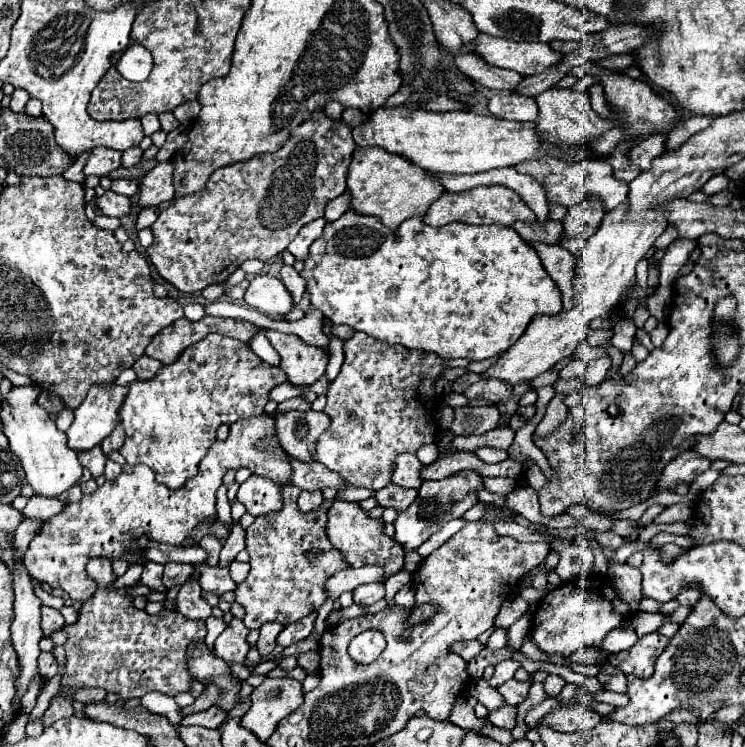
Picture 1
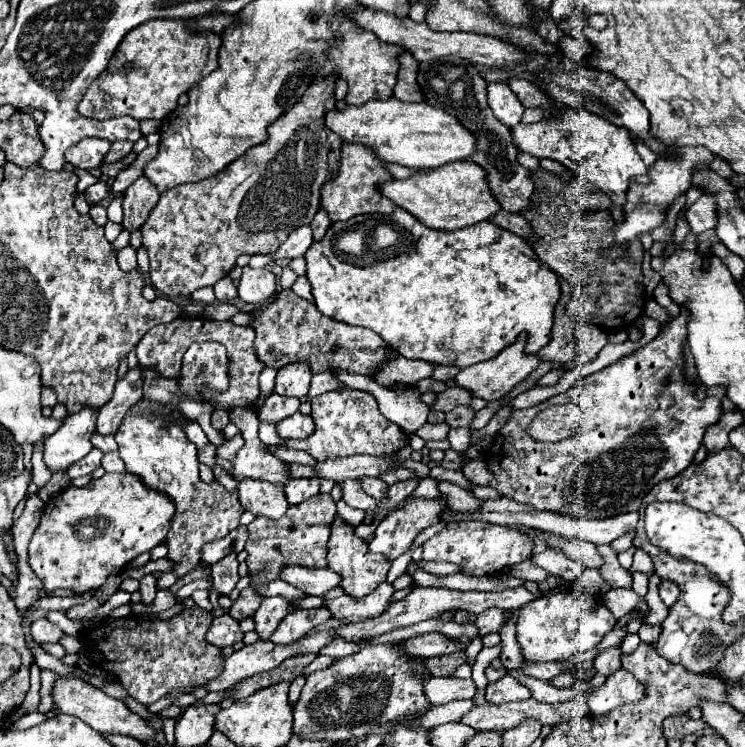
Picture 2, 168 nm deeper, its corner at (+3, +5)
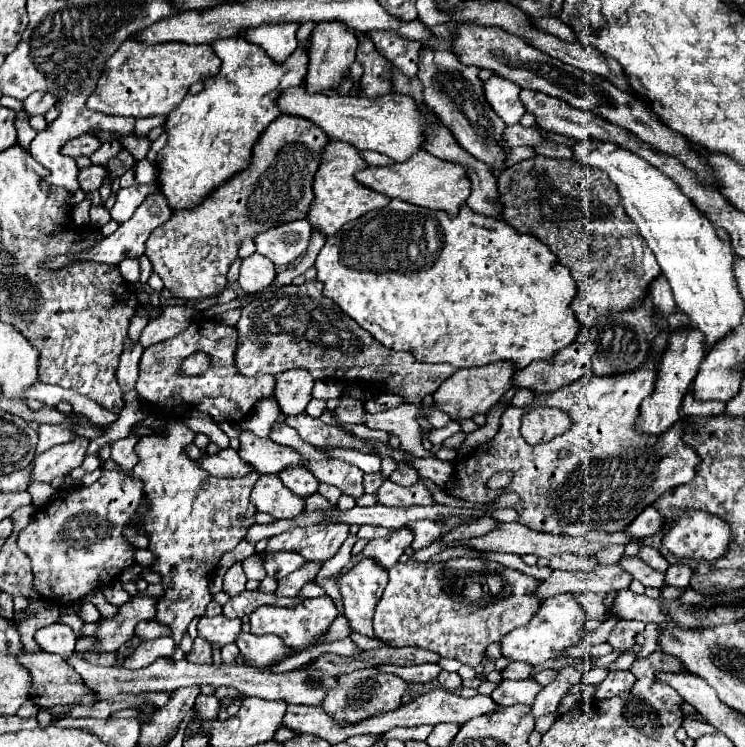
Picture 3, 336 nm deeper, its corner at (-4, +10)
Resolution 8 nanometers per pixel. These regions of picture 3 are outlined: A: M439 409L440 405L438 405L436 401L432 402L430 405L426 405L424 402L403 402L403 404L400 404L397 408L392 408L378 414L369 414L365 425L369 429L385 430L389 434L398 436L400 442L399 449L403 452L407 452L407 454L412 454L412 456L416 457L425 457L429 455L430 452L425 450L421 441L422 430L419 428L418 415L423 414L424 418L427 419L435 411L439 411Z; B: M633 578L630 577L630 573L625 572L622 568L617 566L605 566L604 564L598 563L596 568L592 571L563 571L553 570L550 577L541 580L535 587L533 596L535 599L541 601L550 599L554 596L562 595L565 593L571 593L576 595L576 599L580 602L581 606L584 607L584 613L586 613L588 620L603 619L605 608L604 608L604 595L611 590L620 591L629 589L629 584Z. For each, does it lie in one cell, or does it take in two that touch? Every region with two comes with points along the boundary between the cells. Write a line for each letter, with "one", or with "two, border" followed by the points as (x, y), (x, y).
A: one
B: two, border (576, 595), (584, 590), (591, 590), (603, 595)

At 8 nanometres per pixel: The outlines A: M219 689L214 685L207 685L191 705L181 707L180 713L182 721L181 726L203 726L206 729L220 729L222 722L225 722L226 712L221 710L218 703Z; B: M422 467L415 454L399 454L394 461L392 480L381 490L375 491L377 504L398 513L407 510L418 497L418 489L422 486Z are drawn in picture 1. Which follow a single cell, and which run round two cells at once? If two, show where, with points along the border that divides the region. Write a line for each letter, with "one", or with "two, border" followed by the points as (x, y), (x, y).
A: two, border (215, 705), (199, 711), (183, 717)
B: two, border (390, 481), (404, 487), (415, 487), (417, 489)

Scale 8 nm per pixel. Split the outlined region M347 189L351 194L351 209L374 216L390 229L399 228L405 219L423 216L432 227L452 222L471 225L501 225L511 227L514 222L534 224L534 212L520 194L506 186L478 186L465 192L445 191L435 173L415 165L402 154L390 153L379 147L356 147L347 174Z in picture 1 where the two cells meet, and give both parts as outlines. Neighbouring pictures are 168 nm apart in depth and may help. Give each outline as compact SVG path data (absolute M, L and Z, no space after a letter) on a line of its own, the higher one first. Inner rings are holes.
M356 147L347 174L347 189L351 194L351 209L378 218L390 229L399 228L405 219L426 215L430 205L445 192L435 173L420 168L402 154L379 147Z
M478 186L465 192L453 193L445 191L442 196L430 205L423 215L423 221L432 227L446 226L452 222L471 225L501 225L511 227L514 222L534 224L537 222L534 212L522 200L520 194L506 186Z

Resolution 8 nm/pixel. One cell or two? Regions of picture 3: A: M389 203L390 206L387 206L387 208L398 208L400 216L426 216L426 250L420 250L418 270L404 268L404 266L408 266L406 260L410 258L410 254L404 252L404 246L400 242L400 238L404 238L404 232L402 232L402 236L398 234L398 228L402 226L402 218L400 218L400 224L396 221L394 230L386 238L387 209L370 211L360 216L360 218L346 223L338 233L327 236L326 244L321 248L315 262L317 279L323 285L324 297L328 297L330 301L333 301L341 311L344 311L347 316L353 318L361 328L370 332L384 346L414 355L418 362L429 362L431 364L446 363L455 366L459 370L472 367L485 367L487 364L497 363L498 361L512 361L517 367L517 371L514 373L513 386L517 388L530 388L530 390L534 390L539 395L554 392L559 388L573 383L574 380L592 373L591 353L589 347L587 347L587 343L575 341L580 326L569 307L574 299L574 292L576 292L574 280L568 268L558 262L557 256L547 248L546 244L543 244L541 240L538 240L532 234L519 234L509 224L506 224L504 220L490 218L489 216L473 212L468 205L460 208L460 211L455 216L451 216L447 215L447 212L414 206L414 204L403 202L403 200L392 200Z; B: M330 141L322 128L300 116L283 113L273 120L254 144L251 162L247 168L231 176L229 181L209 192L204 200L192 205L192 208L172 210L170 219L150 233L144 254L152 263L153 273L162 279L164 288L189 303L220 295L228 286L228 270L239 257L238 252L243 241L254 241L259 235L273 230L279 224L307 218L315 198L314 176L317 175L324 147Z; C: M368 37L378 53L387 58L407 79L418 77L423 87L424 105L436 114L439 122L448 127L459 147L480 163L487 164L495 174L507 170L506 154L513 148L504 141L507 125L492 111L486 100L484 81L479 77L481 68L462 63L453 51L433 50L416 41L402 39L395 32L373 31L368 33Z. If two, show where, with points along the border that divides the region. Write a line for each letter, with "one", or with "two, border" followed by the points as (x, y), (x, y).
A: two, border (574, 341), (560, 348), (549, 359), (534, 359), (525, 367), (517, 369)
B: one
C: two, border (423, 46), (418, 52), (417, 76)

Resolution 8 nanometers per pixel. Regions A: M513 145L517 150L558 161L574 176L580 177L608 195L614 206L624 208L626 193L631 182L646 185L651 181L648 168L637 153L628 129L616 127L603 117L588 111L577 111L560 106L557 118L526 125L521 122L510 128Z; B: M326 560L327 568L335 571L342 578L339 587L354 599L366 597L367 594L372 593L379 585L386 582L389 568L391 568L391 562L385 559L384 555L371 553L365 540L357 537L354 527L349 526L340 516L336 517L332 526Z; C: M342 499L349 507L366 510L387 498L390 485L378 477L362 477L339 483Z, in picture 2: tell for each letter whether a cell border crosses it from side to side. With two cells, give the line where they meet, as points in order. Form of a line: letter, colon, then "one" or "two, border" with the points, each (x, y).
A: one
B: one
C: two, border (360, 480), (359, 484), (362, 489), (377, 502)

